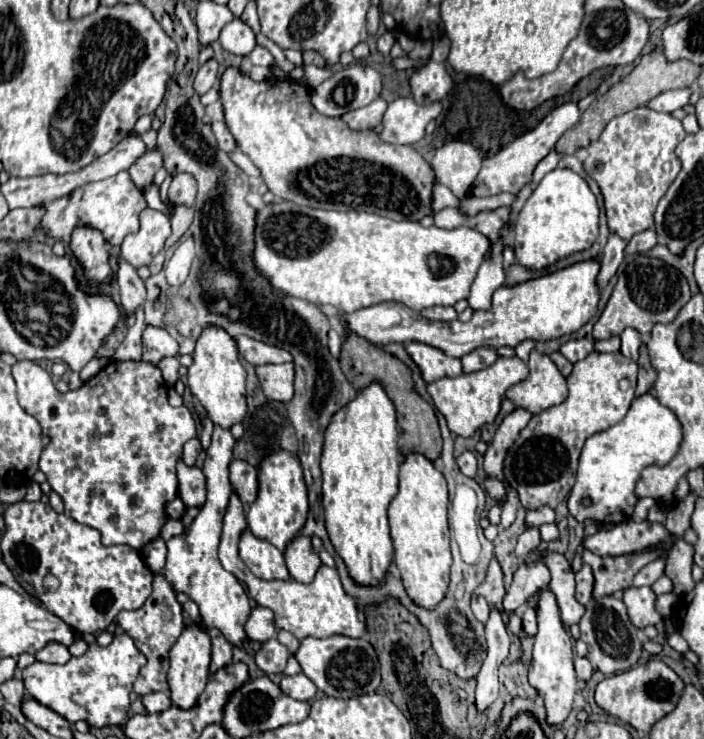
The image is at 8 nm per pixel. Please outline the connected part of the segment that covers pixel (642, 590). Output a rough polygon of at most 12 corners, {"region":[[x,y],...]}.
{"region":[[630,587],[624,603],[634,627],[662,623],[650,587]]}

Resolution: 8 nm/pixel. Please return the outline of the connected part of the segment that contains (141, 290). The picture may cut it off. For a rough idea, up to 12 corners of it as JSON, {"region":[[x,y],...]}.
{"region":[[118,261],[122,313],[132,315],[146,301],[136,269]]}

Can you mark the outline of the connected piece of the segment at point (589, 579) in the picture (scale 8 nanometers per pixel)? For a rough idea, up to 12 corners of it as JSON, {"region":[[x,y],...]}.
{"region":[[588,565],[576,573],[576,599],[592,599],[594,575]]}

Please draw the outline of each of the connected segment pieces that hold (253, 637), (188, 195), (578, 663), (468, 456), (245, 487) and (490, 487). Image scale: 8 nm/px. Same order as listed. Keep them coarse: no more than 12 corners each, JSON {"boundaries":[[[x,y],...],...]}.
{"boundaries":[[[254,607],[244,631],[266,643],[276,635],[274,613]],[[188,173],[174,175],[168,199],[194,205],[196,179]],[[574,657],[576,677],[588,681],[594,673],[588,659]],[[464,451],[458,467],[464,475],[476,477],[478,465],[472,451]],[[246,461],[230,463],[232,489],[244,505],[258,493],[258,471]],[[486,479],[486,491],[496,501],[506,501],[506,487]]]}

